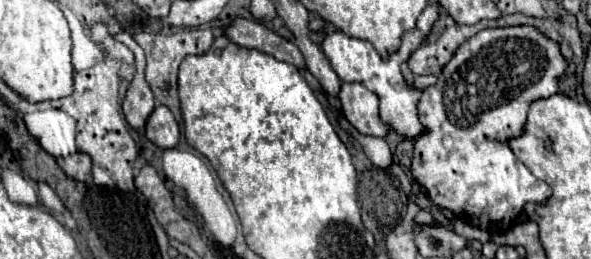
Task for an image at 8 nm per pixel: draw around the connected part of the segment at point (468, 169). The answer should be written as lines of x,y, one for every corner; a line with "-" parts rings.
492,28
482,30
468,38
448,60
438,74
438,82
422,90
418,102
418,118
424,130
414,140
412,152
412,176
420,186
428,190
430,200
448,208
456,218
464,220
490,234
506,234
516,218
522,214
524,204
546,202
552,190
546,182
538,180
512,152
508,140
524,134
530,106
540,98
550,98
558,92
558,78
566,68
566,60
558,50
558,44
542,36
536,28

